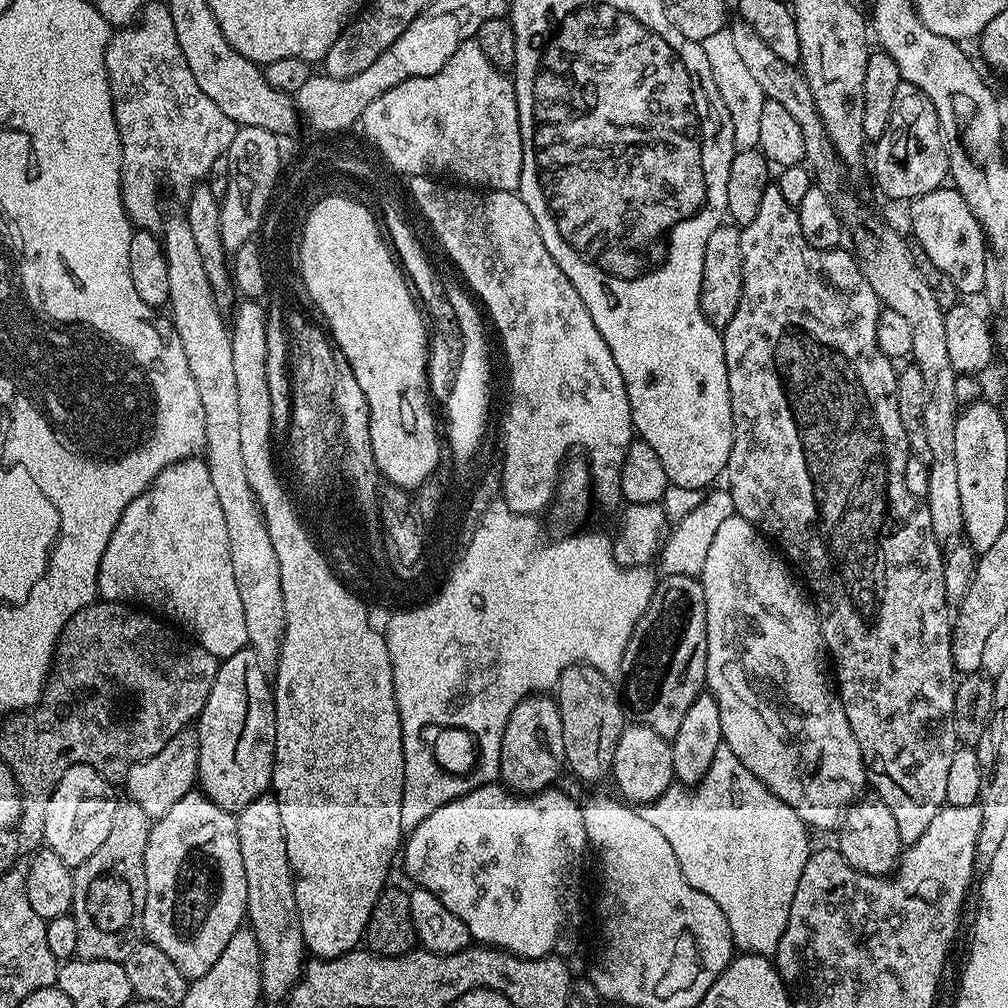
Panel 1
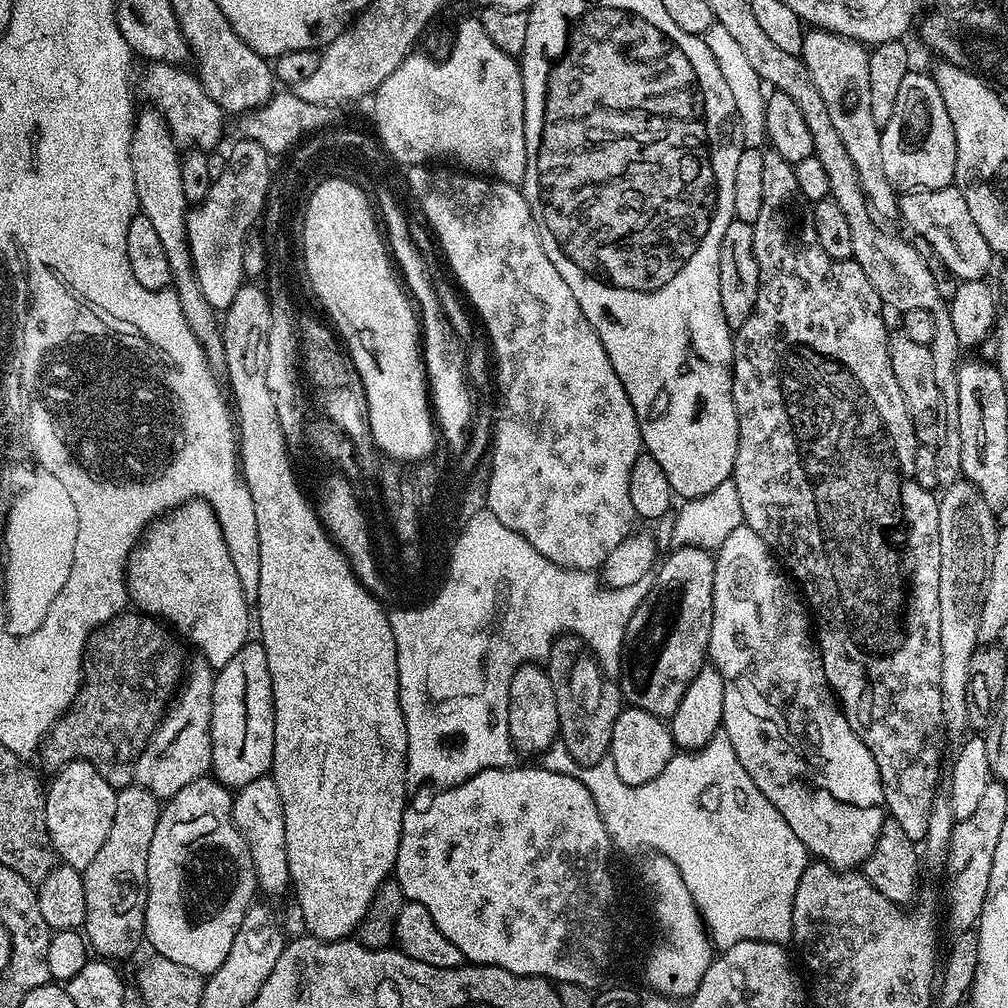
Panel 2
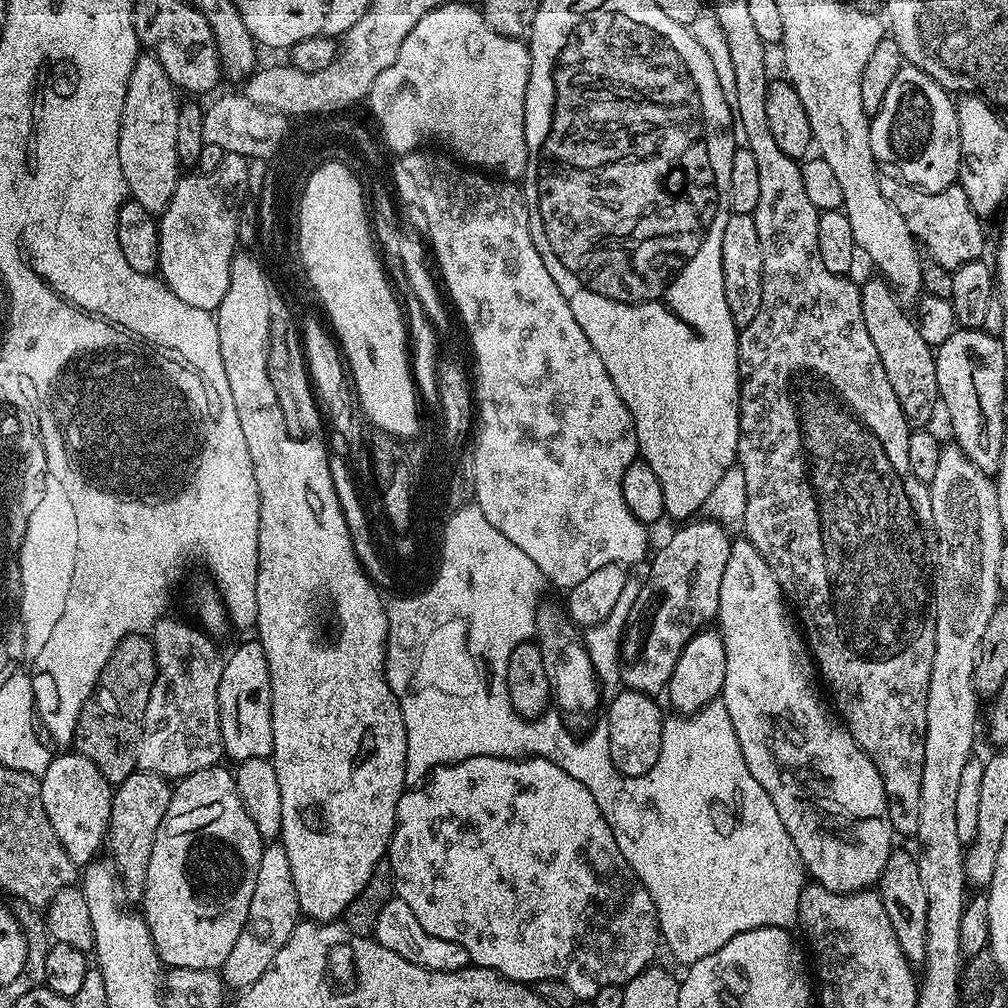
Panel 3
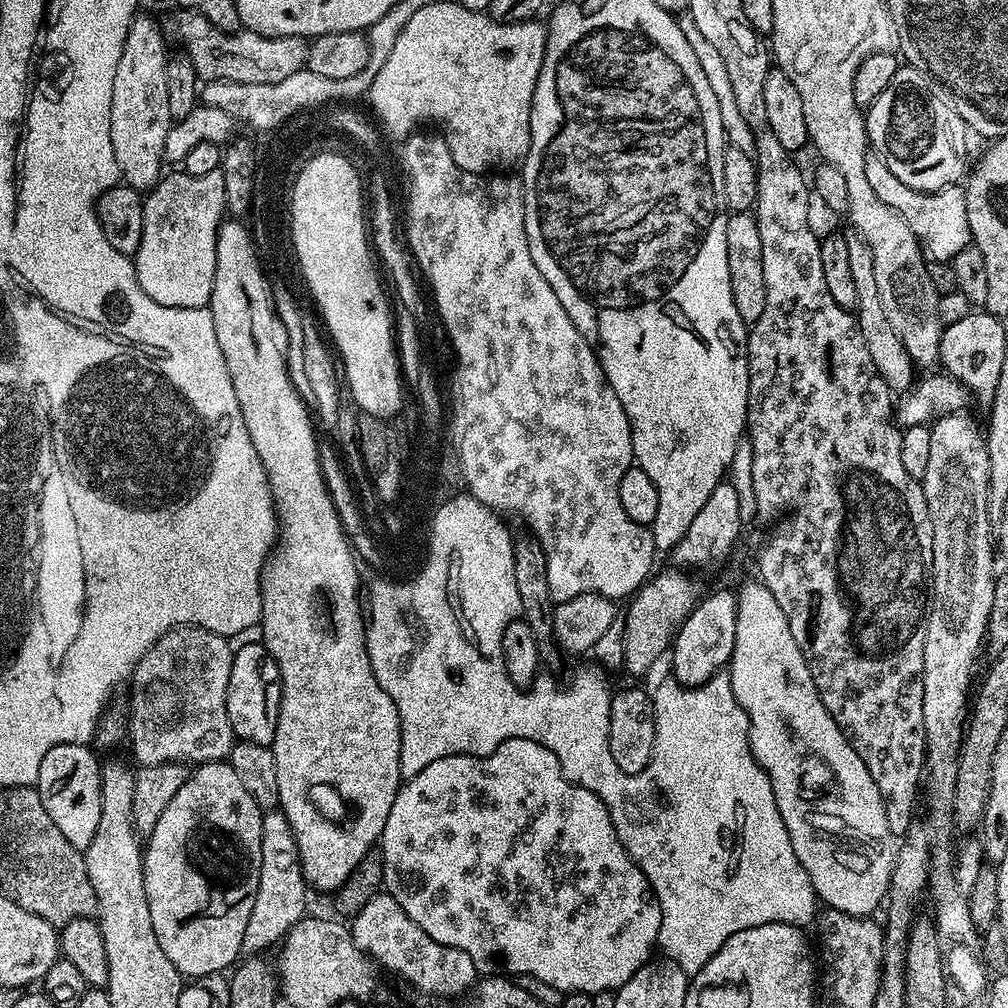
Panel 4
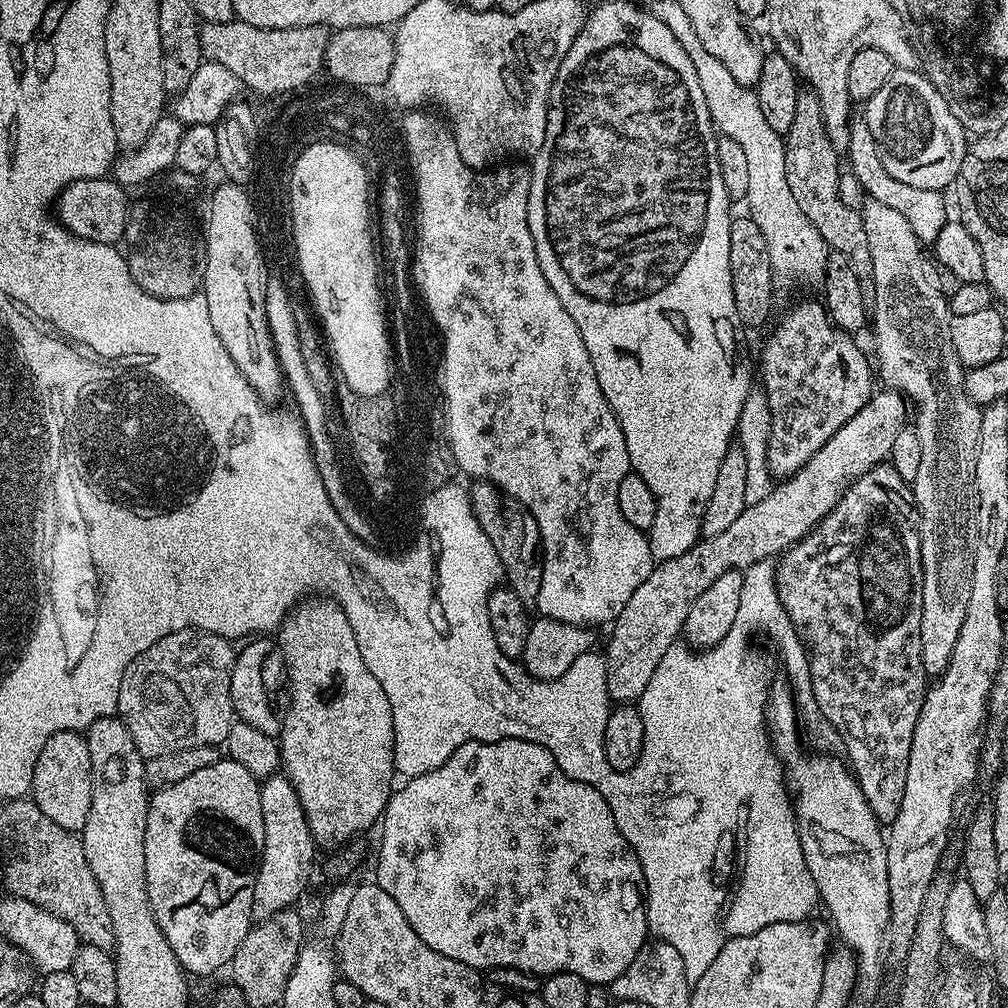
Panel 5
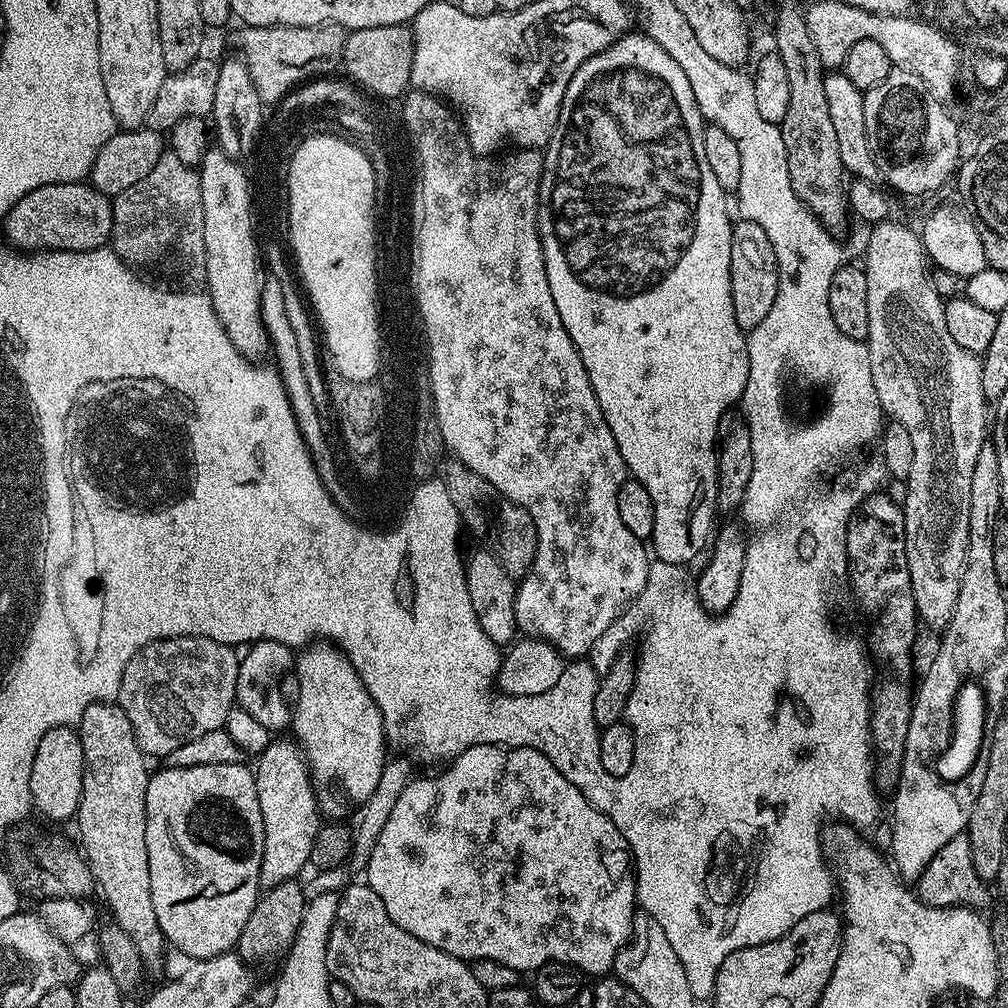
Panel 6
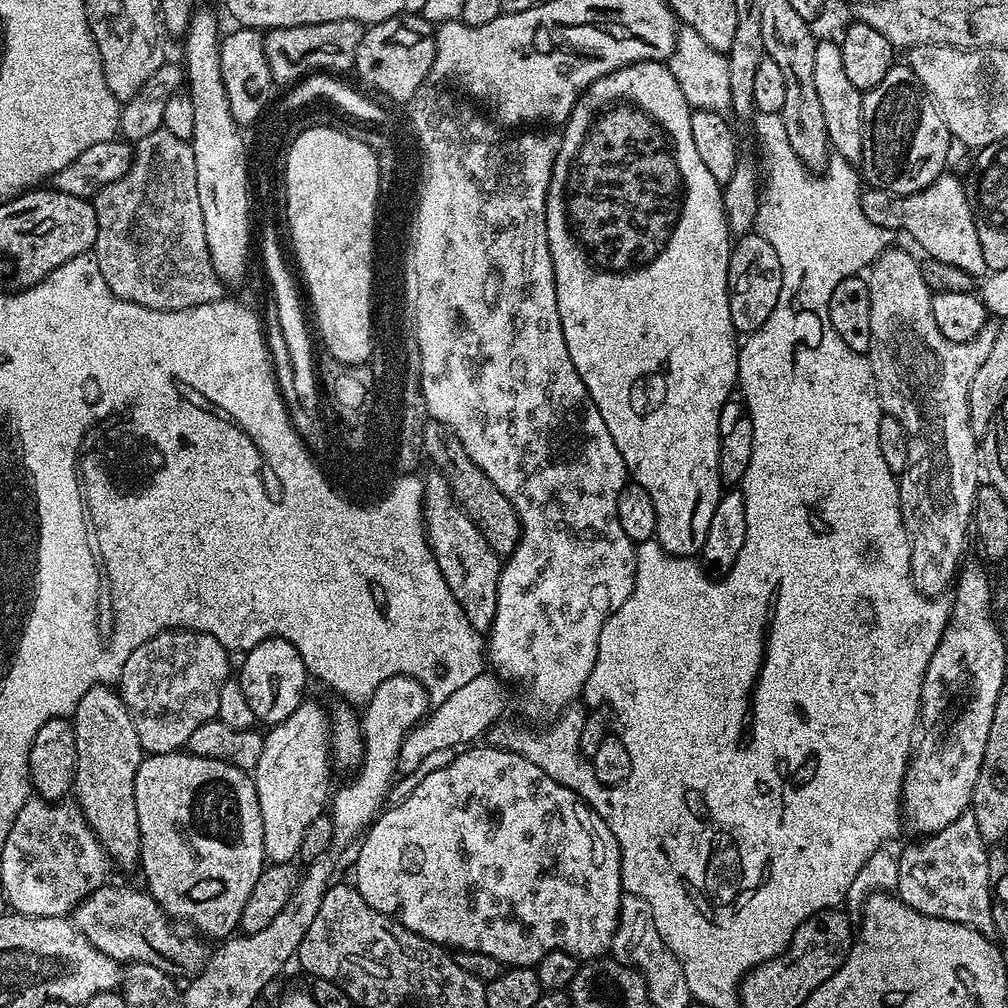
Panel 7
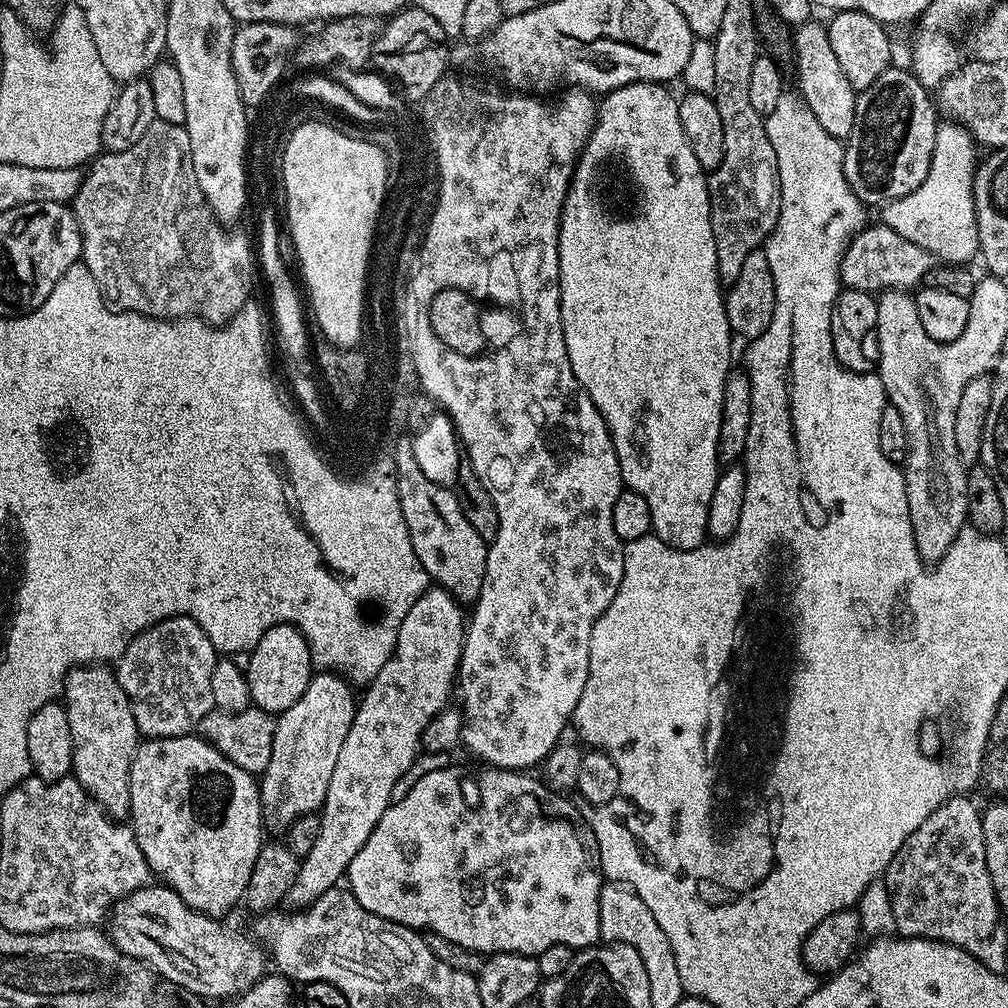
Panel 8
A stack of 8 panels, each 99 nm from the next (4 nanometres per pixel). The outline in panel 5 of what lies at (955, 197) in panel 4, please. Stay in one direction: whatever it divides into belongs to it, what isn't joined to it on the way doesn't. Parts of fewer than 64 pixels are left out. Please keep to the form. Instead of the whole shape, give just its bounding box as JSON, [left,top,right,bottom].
[846,118,950,245]

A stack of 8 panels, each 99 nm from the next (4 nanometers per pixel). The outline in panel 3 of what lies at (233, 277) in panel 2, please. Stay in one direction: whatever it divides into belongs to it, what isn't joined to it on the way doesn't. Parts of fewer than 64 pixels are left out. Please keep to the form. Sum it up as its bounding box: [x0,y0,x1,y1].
[158,152,249,313]

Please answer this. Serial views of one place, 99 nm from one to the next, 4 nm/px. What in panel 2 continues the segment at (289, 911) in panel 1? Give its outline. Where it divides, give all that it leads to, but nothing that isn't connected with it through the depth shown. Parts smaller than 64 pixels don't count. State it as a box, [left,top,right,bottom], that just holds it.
[232,775,290,896]

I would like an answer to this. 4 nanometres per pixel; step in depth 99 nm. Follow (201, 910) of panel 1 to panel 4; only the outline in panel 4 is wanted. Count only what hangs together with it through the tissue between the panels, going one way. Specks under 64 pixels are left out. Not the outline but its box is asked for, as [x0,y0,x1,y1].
[143,764,263,977]

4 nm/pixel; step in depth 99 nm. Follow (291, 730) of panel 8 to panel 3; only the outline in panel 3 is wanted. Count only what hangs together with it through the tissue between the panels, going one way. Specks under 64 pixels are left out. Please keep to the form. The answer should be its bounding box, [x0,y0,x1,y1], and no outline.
[222,843,301,990]

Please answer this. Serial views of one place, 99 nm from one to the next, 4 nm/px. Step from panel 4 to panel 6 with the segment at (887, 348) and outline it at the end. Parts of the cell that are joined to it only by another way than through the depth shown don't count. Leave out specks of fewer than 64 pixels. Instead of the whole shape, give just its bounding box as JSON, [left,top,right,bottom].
[774,4,850,230]

